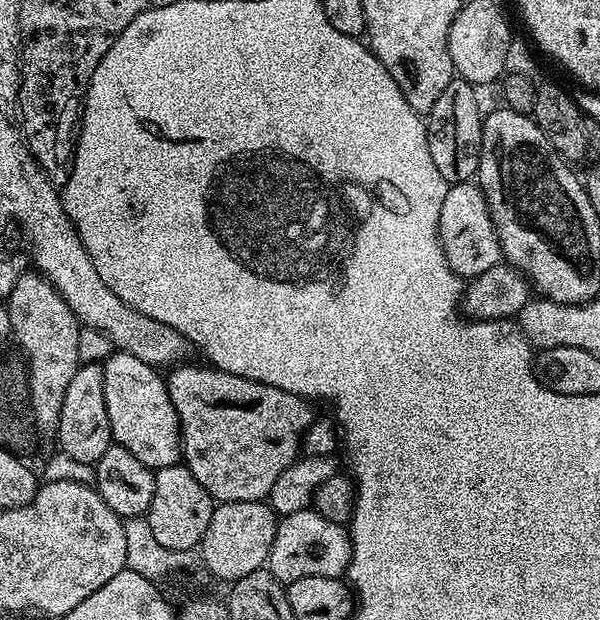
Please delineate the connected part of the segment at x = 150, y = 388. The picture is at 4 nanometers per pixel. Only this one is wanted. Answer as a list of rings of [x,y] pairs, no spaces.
[[[113,352],[101,363],[105,376],[105,409],[109,412],[111,437],[129,448],[150,470],[176,465],[181,458],[179,417],[169,400],[164,375],[156,367],[137,360],[129,352]]]

